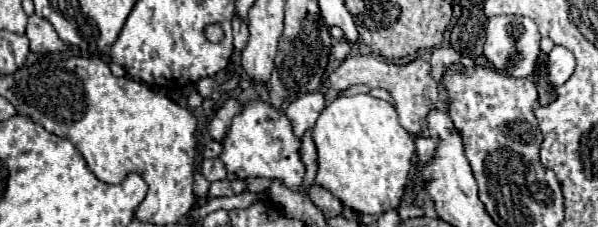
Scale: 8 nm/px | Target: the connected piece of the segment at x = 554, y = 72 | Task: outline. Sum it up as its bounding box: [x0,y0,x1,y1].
[549,46,575,86]

